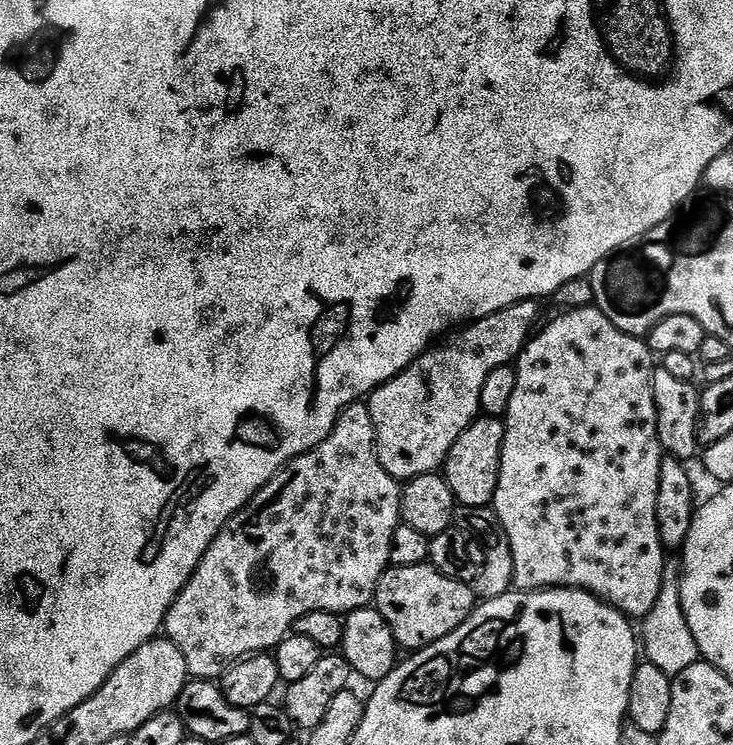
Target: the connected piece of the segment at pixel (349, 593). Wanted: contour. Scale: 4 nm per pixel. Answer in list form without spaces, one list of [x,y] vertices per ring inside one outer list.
[[[357,402],[345,408],[336,420],[334,430],[330,430],[328,437],[318,447],[294,458],[242,511],[234,514],[234,518],[229,520],[227,526],[220,531],[218,538],[214,538],[202,562],[198,562],[190,582],[186,582],[186,586],[178,593],[175,602],[170,606],[168,616],[164,619],[163,631],[167,639],[172,640],[174,646],[178,646],[178,650],[182,650],[186,658],[189,677],[219,681],[231,664],[243,660],[245,656],[271,653],[295,629],[298,618],[311,612],[326,610],[337,614],[347,614],[359,608],[369,607],[375,601],[376,587],[382,574],[390,567],[390,542],[394,538],[394,530],[402,523],[400,518],[401,491],[401,481],[386,474],[376,453],[376,427],[367,403]]]

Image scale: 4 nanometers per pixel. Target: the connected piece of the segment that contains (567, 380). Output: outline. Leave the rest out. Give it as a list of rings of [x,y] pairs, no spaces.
[[[595,306],[565,311],[557,320],[550,321],[542,328],[529,339],[514,364],[518,386],[514,386],[514,398],[510,398],[508,415],[503,417],[504,445],[500,481],[496,496],[491,502],[491,507],[495,508],[502,522],[502,530],[506,530],[506,538],[510,538],[510,550],[514,554],[515,591],[541,592],[543,588],[580,588],[591,596],[597,596],[626,617],[646,617],[650,610],[654,610],[654,602],[658,602],[658,590],[662,590],[662,574],[666,563],[666,549],[660,541],[656,517],[662,449],[652,389],[654,353],[641,337],[618,330],[618,326],[614,326],[614,322],[610,322],[610,318],[606,318],[606,314],[602,314]]]

